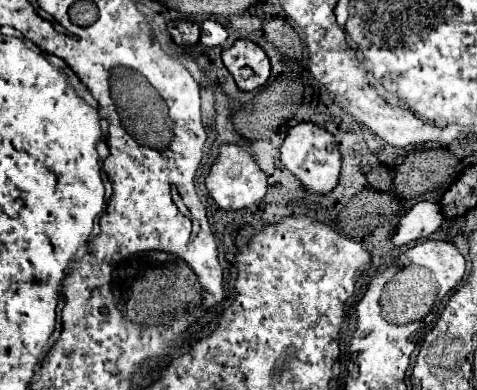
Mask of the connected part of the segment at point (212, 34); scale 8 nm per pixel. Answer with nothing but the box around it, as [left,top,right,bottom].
[200,20,228,46]

